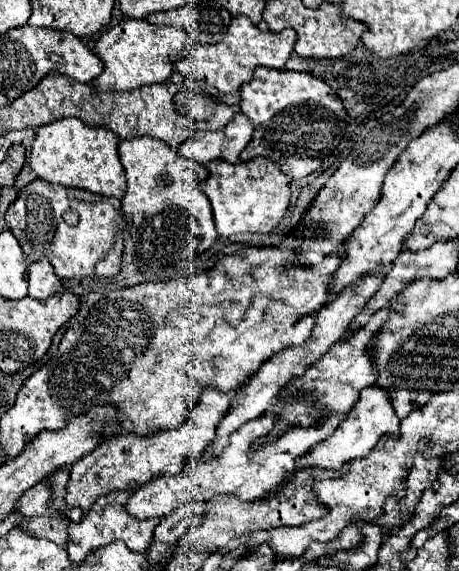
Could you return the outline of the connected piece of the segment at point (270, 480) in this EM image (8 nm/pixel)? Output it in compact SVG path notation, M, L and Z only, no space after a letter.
M267 412L267 414L259 416L257 420L243 424L237 432L231 434L231 444L215 460L199 462L197 466L185 464L183 470L175 476L157 476L155 480L151 480L151 484L143 484L137 492L131 494L131 498L127 502L129 514L133 514L139 520L155 518L155 516L163 518L171 510L179 508L181 504L187 504L191 500L211 500L217 494L237 494L245 502L257 500L257 498L265 496L267 492L277 490L279 484L283 484L283 480L287 476L293 476L293 472L297 470L295 460L305 456L315 444L321 444L323 440L327 440L335 432L339 422L343 422L347 418L347 414L335 412L335 414L321 416L315 426L307 426L307 428L291 426L277 440L261 444L259 448L253 450L255 438L267 436L275 428L277 418L279 418L279 414Z

